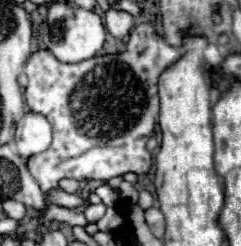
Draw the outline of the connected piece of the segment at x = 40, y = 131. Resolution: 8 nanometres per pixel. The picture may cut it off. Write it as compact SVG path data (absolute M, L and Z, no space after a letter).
M28 112L16 130L16 150L18 154L28 160L34 154L44 152L52 142L52 128L50 122L34 112Z

